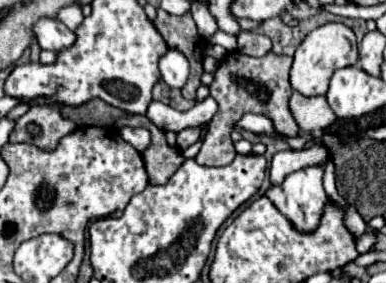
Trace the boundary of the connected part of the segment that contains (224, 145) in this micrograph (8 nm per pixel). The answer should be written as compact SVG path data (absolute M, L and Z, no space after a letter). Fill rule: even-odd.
M231 51L229 55L225 55L225 59L219 63L219 69L215 71L213 83L209 85L211 97L217 101L219 111L211 119L207 133L203 137L203 147L195 157L199 165L219 167L229 165L235 159L237 153L229 135L243 113L257 113L269 117L273 121L273 127L285 137L299 135L299 127L297 123L293 123L293 115L289 115L289 95L293 91L289 85L291 63L293 63L291 57L275 53L267 53L259 59L243 55L241 51Z

